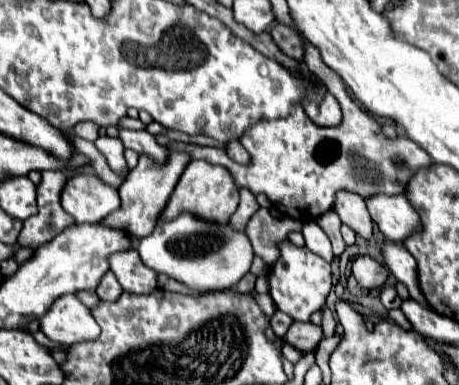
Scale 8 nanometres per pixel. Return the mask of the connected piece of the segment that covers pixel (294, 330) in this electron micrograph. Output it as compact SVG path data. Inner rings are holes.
M293 322L285 334L285 342L289 342L293 348L297 348L303 354L313 350L321 338L323 338L321 326L315 326L311 322Z

